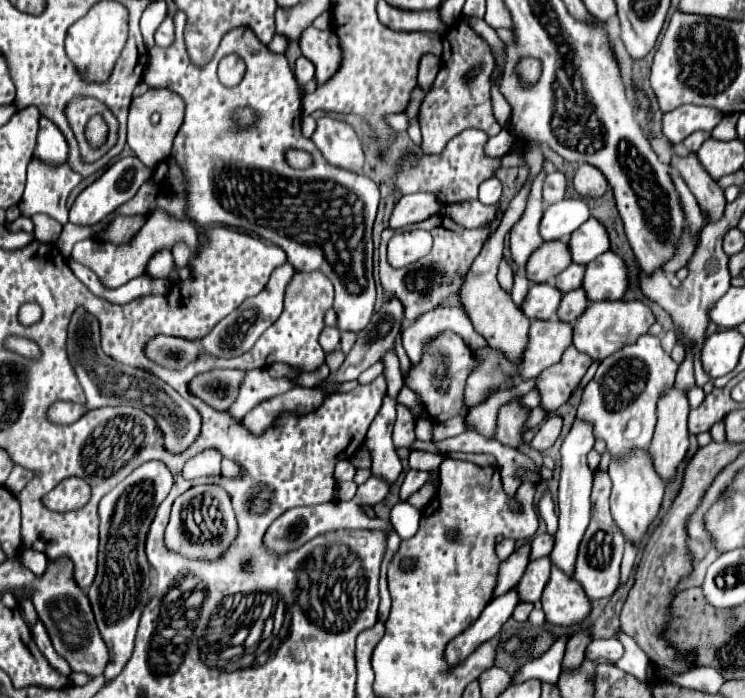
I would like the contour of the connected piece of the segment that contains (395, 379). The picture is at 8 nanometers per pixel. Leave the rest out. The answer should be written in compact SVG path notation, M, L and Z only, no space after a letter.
M391 350L383 356L383 364L385 364L385 378L389 384L389 396L397 398L399 390L403 388L403 376L401 376L401 368L399 368L399 360L397 360L395 350Z

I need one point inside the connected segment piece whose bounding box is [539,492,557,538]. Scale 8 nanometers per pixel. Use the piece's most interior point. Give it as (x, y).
(546, 510)

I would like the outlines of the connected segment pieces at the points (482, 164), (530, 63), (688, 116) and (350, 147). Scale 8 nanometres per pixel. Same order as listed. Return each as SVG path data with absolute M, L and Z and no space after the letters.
M465 130L457 138L453 138L447 148L437 156L423 156L415 158L409 154L401 162L401 170L397 172L397 188L401 194L413 192L431 192L441 202L465 202L477 198L477 188L483 180L491 178L499 168L499 158L489 158L483 154L483 146L487 142L487 134L481 130Z
M523 58L517 64L517 73L524 85L534 85L541 74L541 62L534 58Z
M683 104L681 108L663 114L663 136L671 144L681 144L695 130L713 130L721 122L721 118L723 114L713 108Z
M329 116L319 118L317 130L311 140L329 160L329 164L351 172L363 170L363 150L355 130L349 124L333 120Z

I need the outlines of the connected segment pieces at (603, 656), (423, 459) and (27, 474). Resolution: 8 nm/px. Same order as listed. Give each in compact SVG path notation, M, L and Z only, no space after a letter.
M601 638L589 644L585 656L591 660L607 660L607 662L617 662L623 654L623 646L621 642L617 642L615 638Z
M413 450L409 454L409 466L415 470L433 470L439 468L439 464L445 460L445 456L441 454L431 454L431 452L421 452L421 450Z
M15 466L5 482L5 488L9 488L9 492L21 492L25 488L25 484L33 478L33 472L23 468L23 466Z

